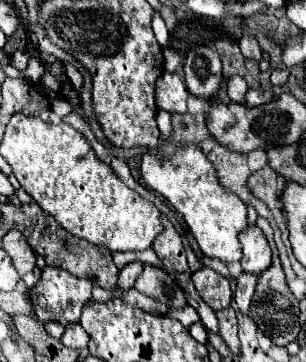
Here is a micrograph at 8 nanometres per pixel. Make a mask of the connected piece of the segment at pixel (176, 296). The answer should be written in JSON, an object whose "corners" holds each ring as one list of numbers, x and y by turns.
{"corners":[[145,265,143,273,137,277,133,287,137,291,149,295,155,301,169,305,171,309,179,309,179,307,187,305,181,289,173,281,173,277,169,277,169,273,165,273,163,269,157,269,153,265]]}

